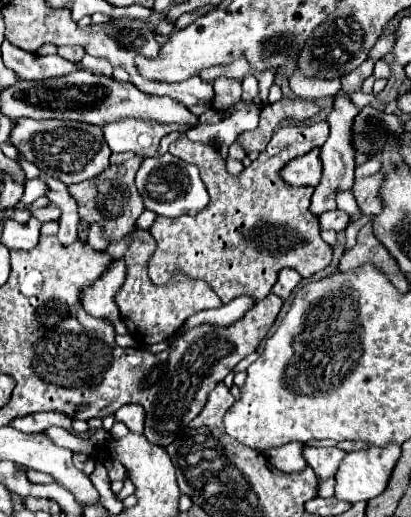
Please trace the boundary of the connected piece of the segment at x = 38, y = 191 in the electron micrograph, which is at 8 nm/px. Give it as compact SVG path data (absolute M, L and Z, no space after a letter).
M31 179L31 181L27 181L27 183L25 183L23 199L19 201L17 207L19 207L19 209L25 209L25 205L29 205L29 203L33 203L35 199L43 197L45 191L47 191L47 185L45 185L43 181L39 181L39 179Z

